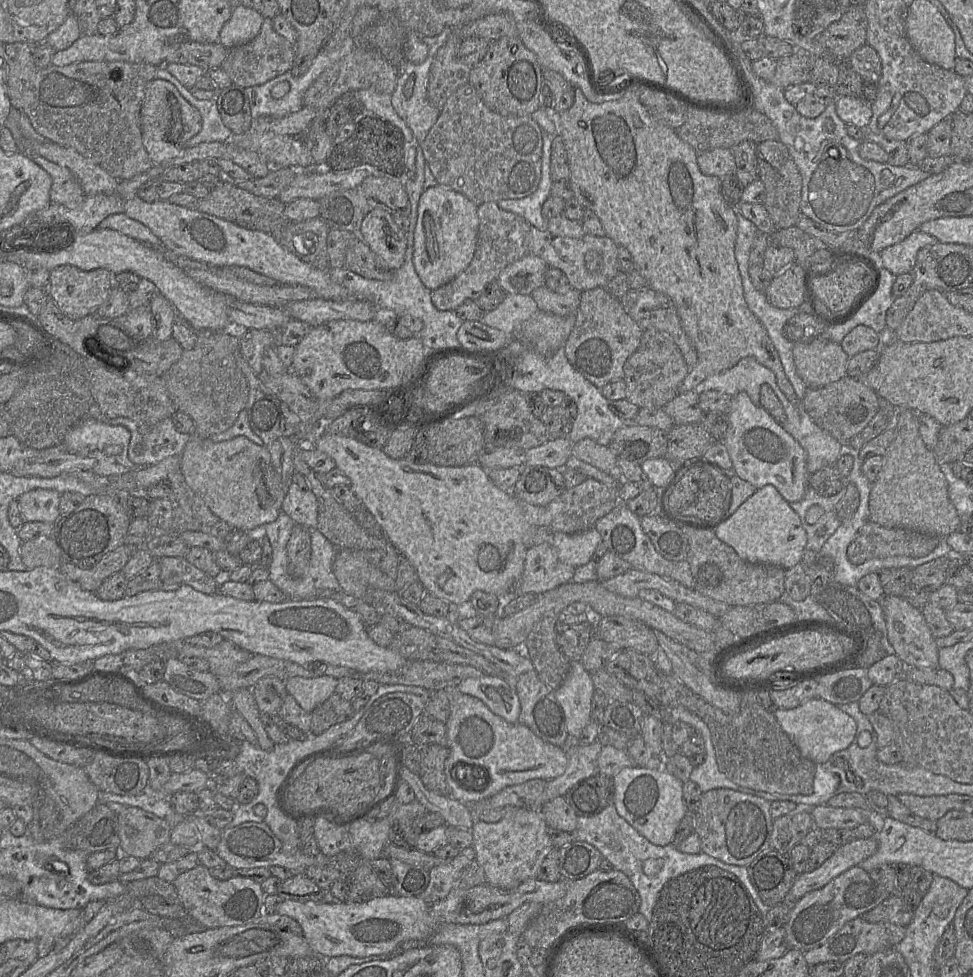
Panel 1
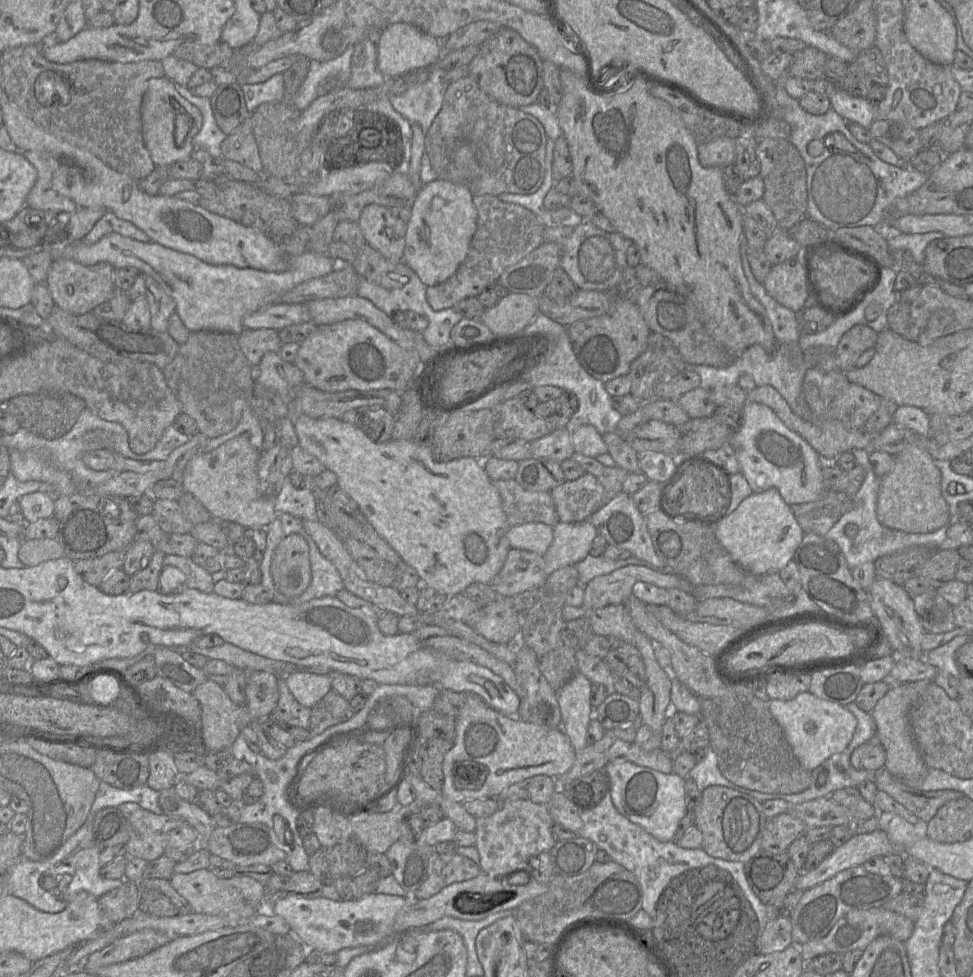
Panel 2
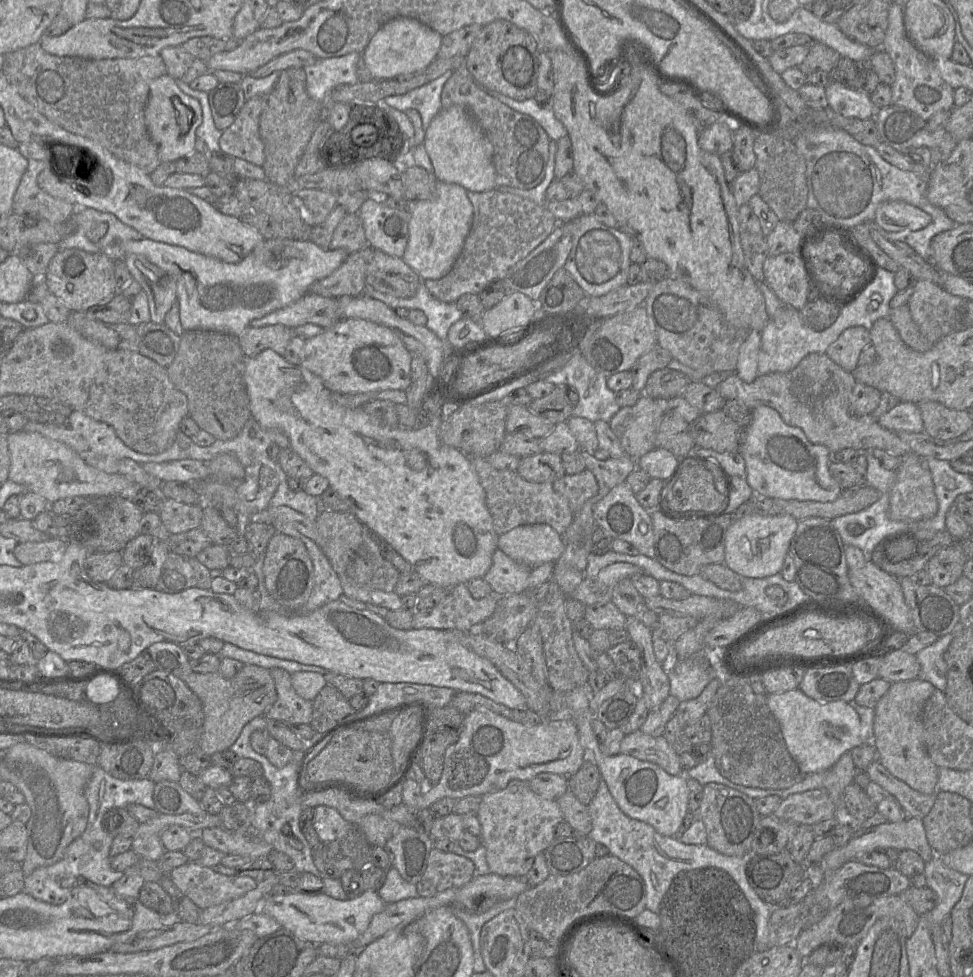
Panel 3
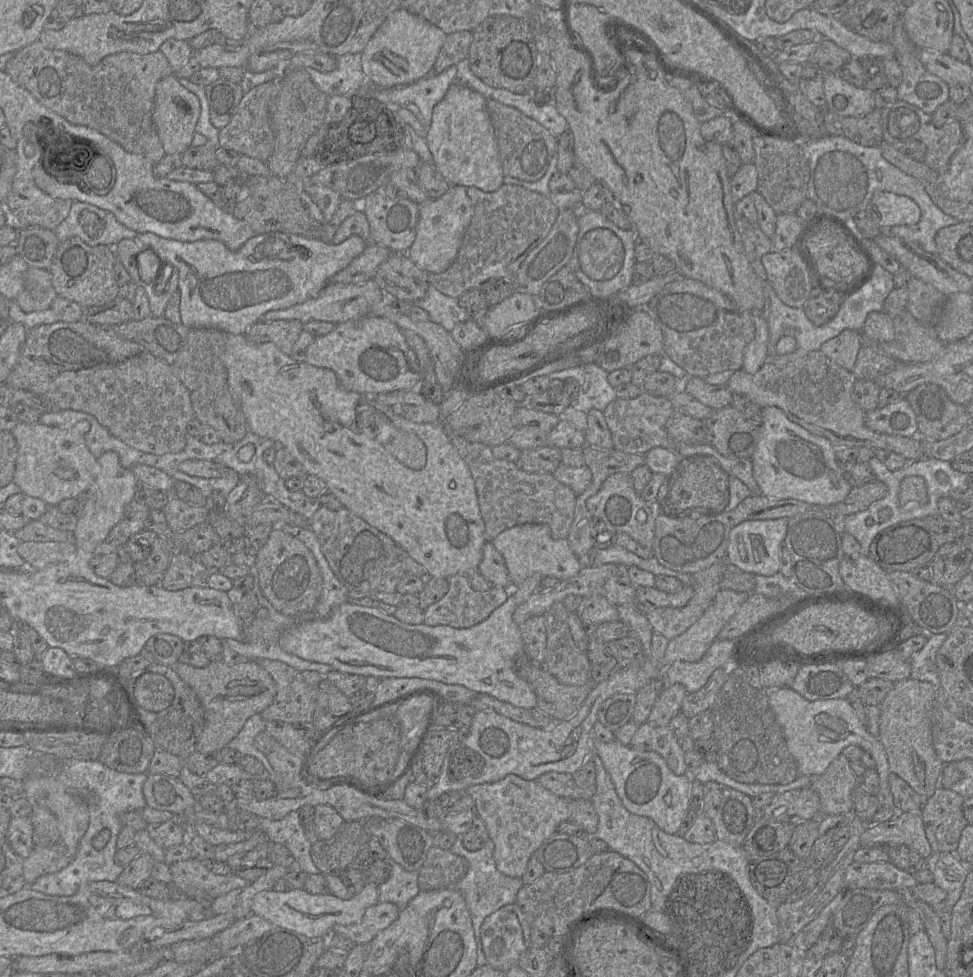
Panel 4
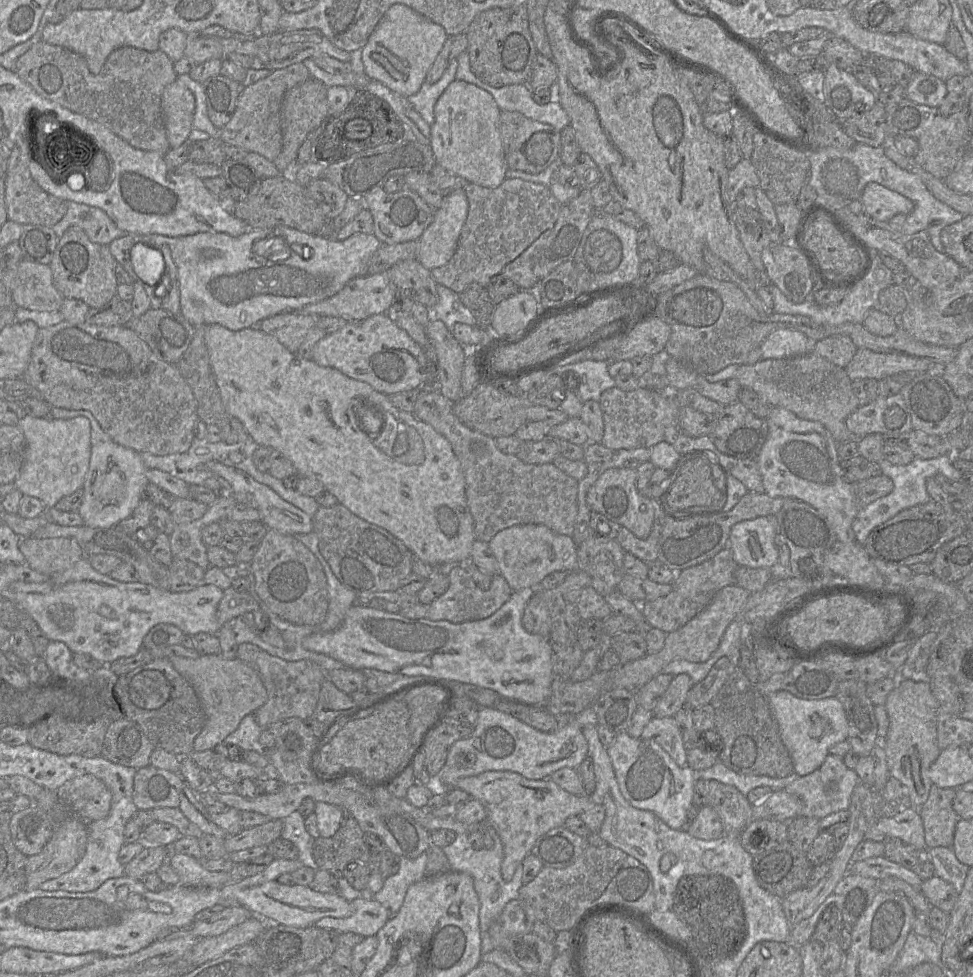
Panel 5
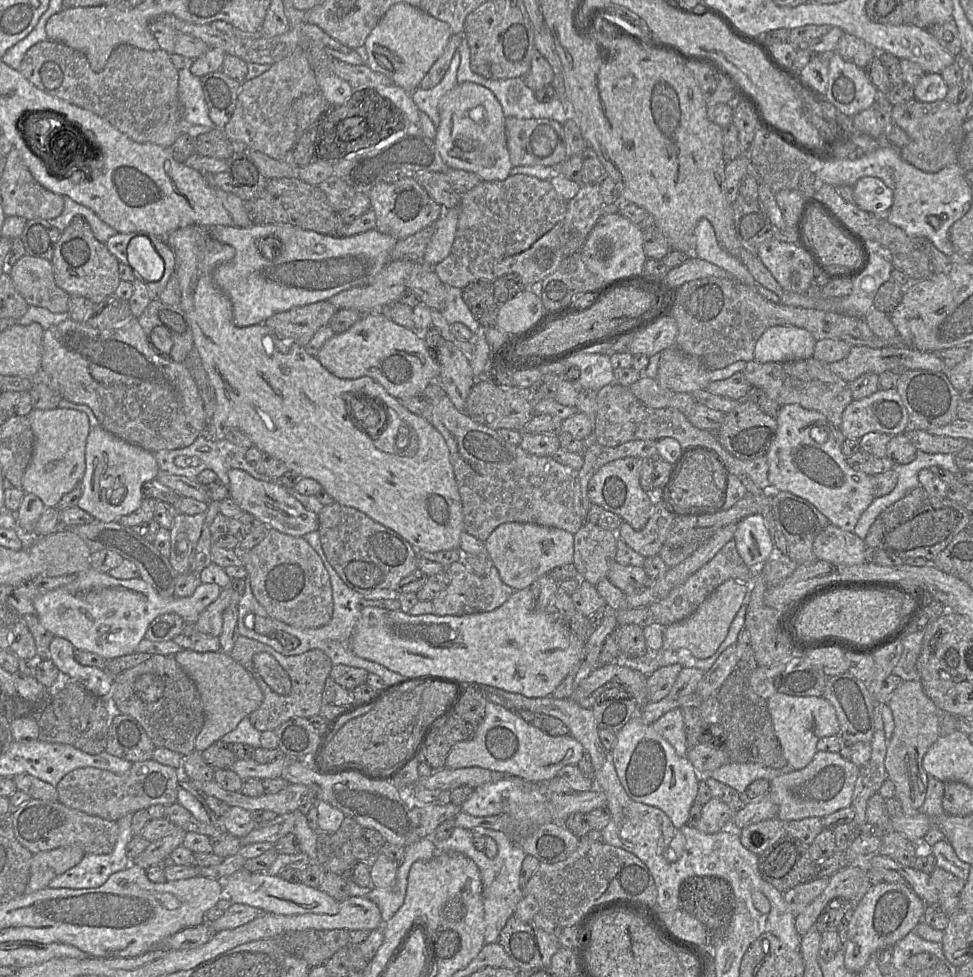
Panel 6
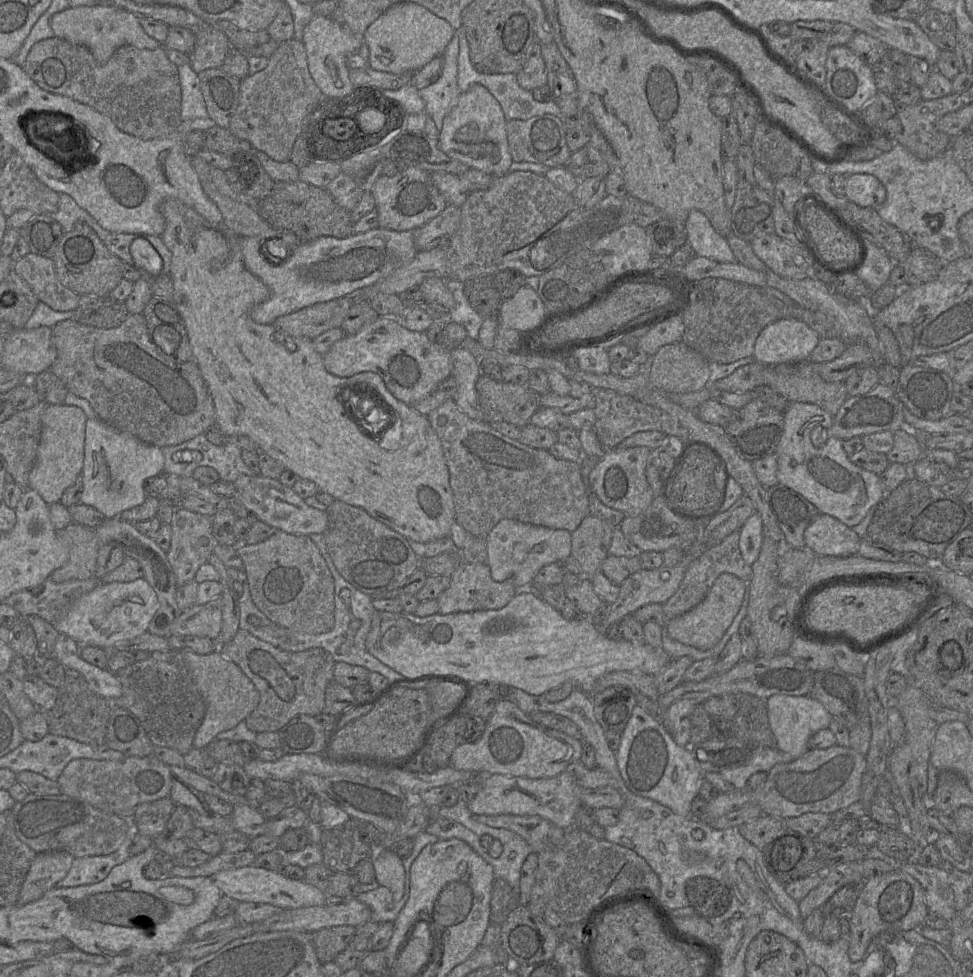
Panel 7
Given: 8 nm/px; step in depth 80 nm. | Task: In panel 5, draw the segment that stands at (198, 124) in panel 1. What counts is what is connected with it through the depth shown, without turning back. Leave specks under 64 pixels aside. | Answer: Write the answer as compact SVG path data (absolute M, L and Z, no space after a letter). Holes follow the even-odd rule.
M176 80L164 89L161 109L170 148L177 148L188 140L193 129L195 97Z

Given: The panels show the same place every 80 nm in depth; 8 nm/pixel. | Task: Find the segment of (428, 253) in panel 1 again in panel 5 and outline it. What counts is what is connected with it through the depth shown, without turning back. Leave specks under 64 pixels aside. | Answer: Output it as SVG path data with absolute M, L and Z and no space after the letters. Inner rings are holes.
M458 190L442 200L431 224L418 240L416 260L432 270L449 262L455 253L462 227L468 215L465 190Z

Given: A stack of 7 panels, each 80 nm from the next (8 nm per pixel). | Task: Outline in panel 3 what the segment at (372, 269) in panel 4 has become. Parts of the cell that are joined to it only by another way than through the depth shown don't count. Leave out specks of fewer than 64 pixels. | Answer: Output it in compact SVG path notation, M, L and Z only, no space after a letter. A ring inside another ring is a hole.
M367 246L349 254L343 264L329 276L315 282L309 293L323 297L340 298L344 296L360 296L366 290L366 269L374 250Z

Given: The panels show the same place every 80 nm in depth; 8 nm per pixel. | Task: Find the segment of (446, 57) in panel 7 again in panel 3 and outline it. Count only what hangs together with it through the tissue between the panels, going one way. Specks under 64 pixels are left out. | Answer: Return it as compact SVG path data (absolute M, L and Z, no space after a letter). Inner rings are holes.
M448 70L438 78L408 91L401 95L391 95L384 98L393 108L406 113L408 109L415 109L422 119L424 131L432 119L442 110L441 93L445 83L453 75L454 70Z

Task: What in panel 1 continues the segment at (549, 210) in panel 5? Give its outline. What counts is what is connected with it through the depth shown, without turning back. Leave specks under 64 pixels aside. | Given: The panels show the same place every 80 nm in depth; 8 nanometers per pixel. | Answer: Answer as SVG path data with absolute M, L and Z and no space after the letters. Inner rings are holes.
M496 202L479 205L477 214L479 218L478 237L470 264L453 280L431 291L431 301L438 310L454 311L466 299L477 300L484 288L496 281L505 267L527 254L530 229L533 226L525 218L502 210Z

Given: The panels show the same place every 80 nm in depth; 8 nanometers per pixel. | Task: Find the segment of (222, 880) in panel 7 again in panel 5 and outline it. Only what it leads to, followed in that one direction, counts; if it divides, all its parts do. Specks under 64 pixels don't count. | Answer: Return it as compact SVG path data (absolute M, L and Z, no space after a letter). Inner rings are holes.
M276 880L239 892L238 903L254 916L264 919L266 923L296 928L312 927L318 920L325 917L346 918L352 913L350 902L340 895L316 892L308 886L287 886Z

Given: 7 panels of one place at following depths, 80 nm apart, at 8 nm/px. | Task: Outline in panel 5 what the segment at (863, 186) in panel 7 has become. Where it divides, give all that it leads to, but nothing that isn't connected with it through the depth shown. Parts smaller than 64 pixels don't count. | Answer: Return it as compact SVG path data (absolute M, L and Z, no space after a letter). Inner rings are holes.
M875 182L865 186L860 201L864 213L882 222L888 222L897 214L909 214L914 209L910 199Z

